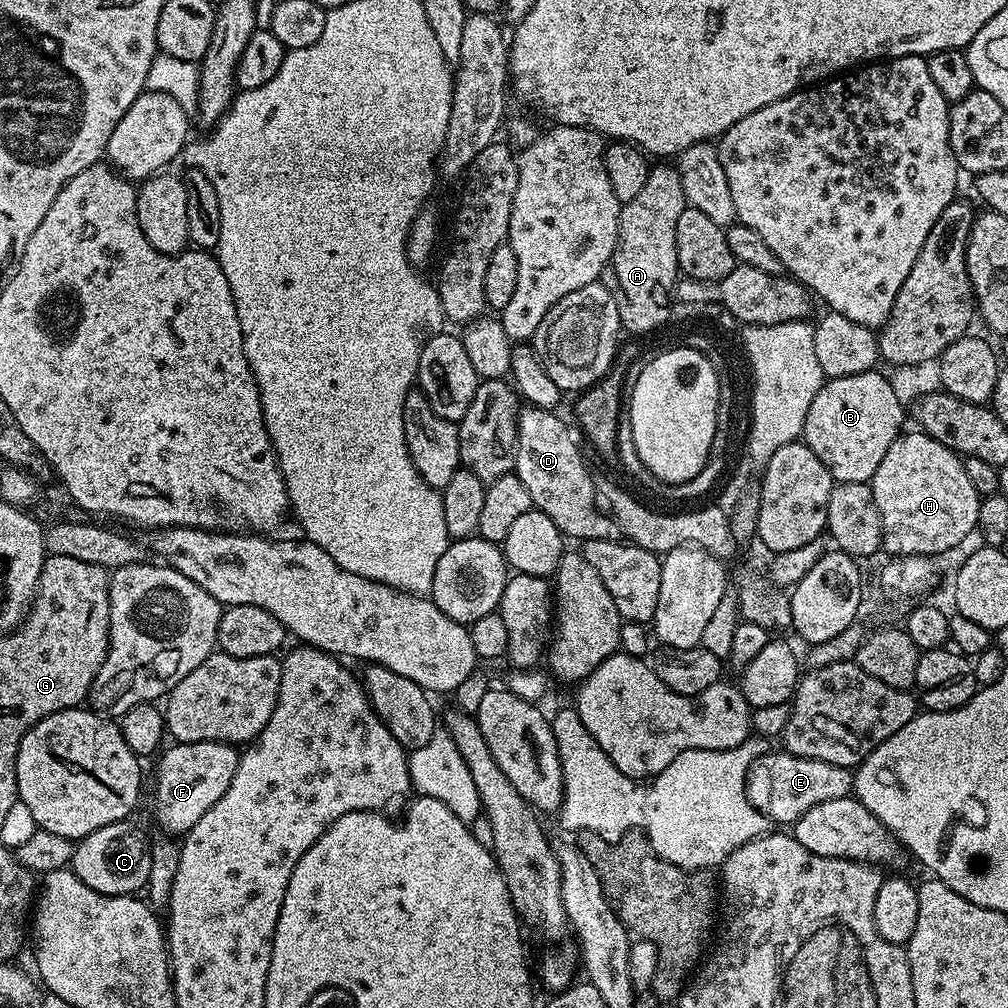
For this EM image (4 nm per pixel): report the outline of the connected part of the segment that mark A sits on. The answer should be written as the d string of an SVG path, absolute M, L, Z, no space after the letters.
M668 162L649 167L648 177L634 198L620 205L620 225L606 283L618 302L621 325L632 332L652 332L668 320L680 267L676 249L678 218L686 206L680 174Z

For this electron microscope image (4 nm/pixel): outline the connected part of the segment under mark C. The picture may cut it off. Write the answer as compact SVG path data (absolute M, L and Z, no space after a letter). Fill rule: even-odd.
M119 820L75 841L70 869L98 894L131 896L139 893L147 885L151 857L150 840L144 837L143 830L135 828L128 820Z

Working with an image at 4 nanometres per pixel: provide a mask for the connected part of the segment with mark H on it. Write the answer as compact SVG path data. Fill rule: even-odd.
M919 430L905 431L886 450L886 458L882 458L878 470L874 470L871 481L874 502L878 506L878 514L882 518L884 531L883 551L897 556L931 556L936 552L948 552L956 548L968 535L976 532L978 522L978 506L981 496L970 486L970 478L966 478L964 460L952 449L947 448L932 436Z

